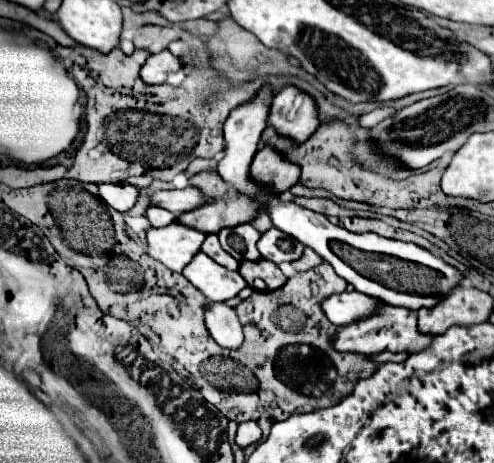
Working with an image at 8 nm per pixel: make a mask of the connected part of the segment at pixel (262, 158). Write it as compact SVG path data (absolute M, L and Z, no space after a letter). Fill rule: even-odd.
M264 145L258 149L250 173L256 181L264 181L282 193L300 179L300 165L288 161L276 147Z

